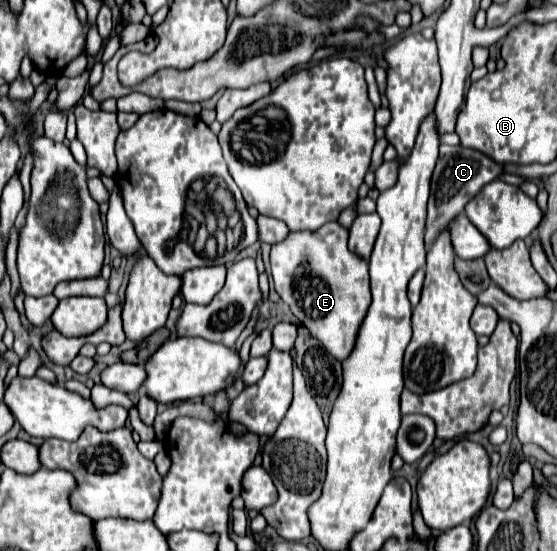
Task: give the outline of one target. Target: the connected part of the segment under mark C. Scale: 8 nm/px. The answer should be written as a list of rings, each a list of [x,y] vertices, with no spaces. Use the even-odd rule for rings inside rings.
[[[441,144],[441,154],[433,172],[431,180],[431,198],[429,198],[429,214],[427,214],[427,228],[425,228],[425,246],[429,248],[431,242],[439,236],[441,228],[457,214],[463,212],[465,202],[469,202],[481,186],[499,178],[501,166],[487,158],[477,150],[469,150],[463,146],[447,146]]]

